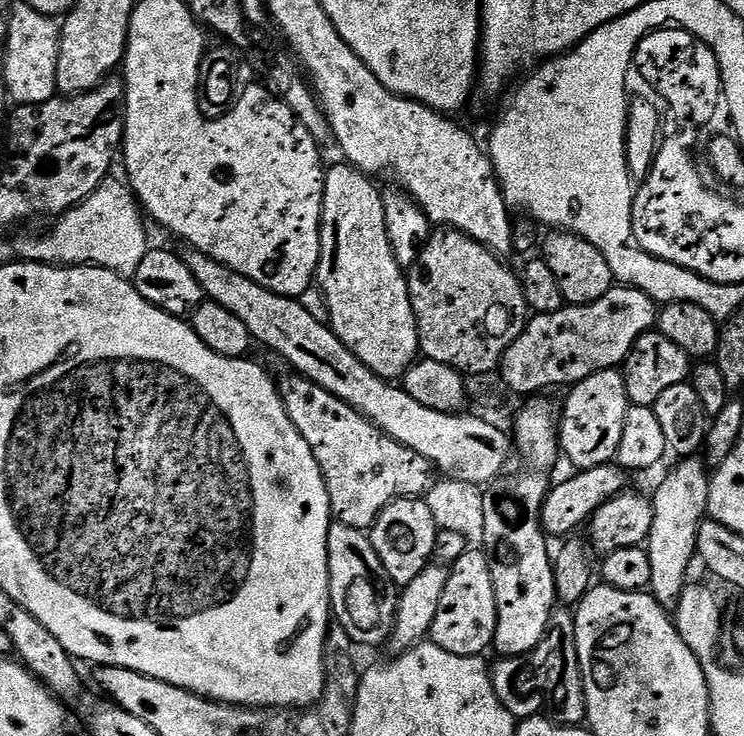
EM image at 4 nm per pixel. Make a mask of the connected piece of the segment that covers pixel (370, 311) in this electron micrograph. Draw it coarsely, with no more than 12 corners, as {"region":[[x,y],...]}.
{"region":[[324,173],[315,283],[375,376],[421,355],[381,189]]}

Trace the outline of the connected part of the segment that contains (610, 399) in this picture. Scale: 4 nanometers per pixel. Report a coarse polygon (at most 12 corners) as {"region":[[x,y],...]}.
{"region":[[620,368],[571,385],[558,416],[573,469],[615,461],[630,407]]}

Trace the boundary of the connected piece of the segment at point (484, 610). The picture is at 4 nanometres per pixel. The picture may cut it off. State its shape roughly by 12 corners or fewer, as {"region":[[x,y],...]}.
{"region":[[488,554],[450,565],[430,640],[459,656],[493,647]]}

